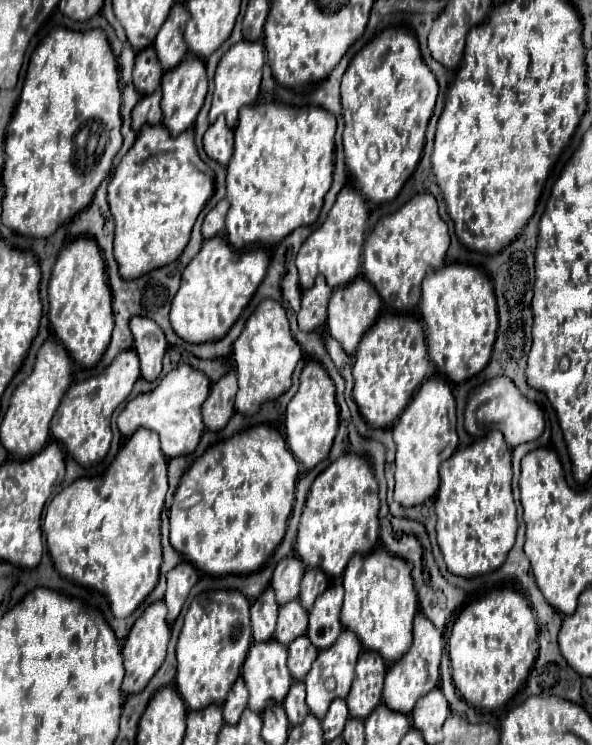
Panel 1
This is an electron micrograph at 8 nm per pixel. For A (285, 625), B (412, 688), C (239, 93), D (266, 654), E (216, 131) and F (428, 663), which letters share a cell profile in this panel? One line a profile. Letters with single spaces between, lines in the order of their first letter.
A
B F
C
D
E

